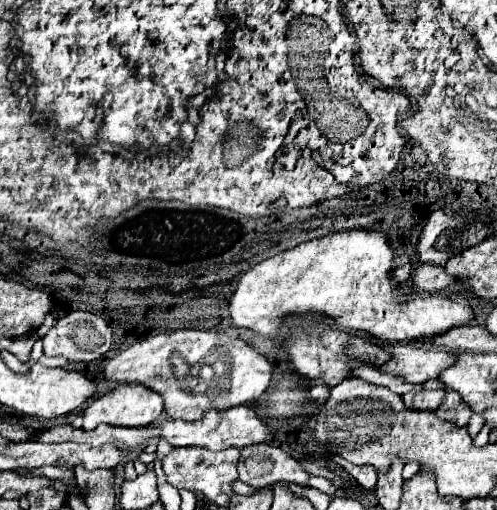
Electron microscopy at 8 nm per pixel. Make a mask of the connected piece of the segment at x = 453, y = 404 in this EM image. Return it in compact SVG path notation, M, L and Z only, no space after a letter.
M449 392L445 396L445 400L441 402L441 406L437 408L437 416L441 420L449 420L449 422L455 422L457 426L465 426L467 420L473 416L473 410L469 410L469 406L465 406L459 398L459 394L453 394Z

